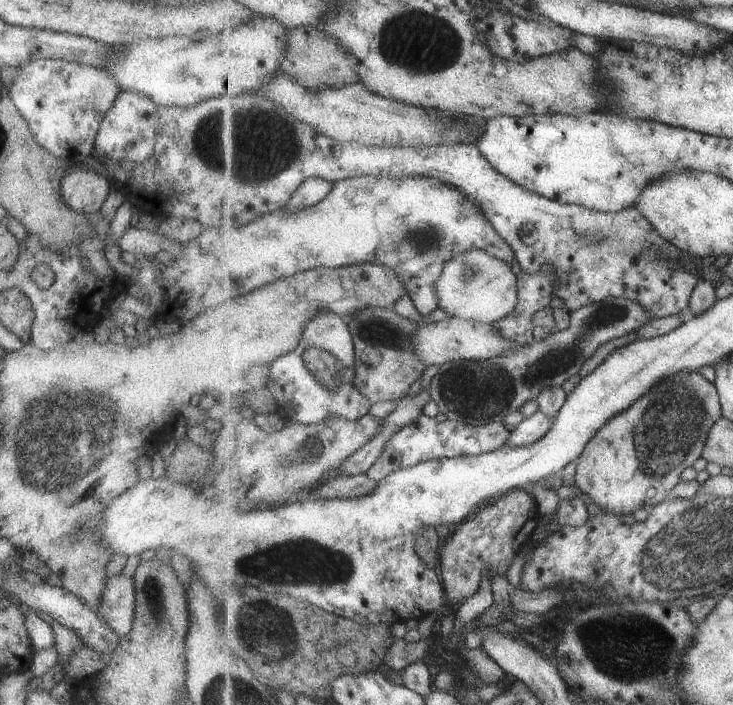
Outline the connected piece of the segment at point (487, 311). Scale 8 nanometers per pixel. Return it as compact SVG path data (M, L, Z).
M472 248L451 259L437 283L439 308L449 317L496 325L519 308L519 276L512 263L491 256L486 249Z

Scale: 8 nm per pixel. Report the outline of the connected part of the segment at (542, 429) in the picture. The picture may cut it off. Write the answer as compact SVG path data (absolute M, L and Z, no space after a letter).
M539 411L512 429L507 447L530 447L545 438L555 426L556 417L548 417Z

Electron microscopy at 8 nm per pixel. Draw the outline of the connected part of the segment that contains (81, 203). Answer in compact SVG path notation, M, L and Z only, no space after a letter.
M73 168L61 181L62 199L69 208L87 216L102 209L111 186L112 181L92 168Z

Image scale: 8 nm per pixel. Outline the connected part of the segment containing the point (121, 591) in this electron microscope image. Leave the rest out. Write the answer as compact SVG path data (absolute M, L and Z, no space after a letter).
M124 574L106 582L96 614L116 635L128 635L135 618L135 589L132 578Z

